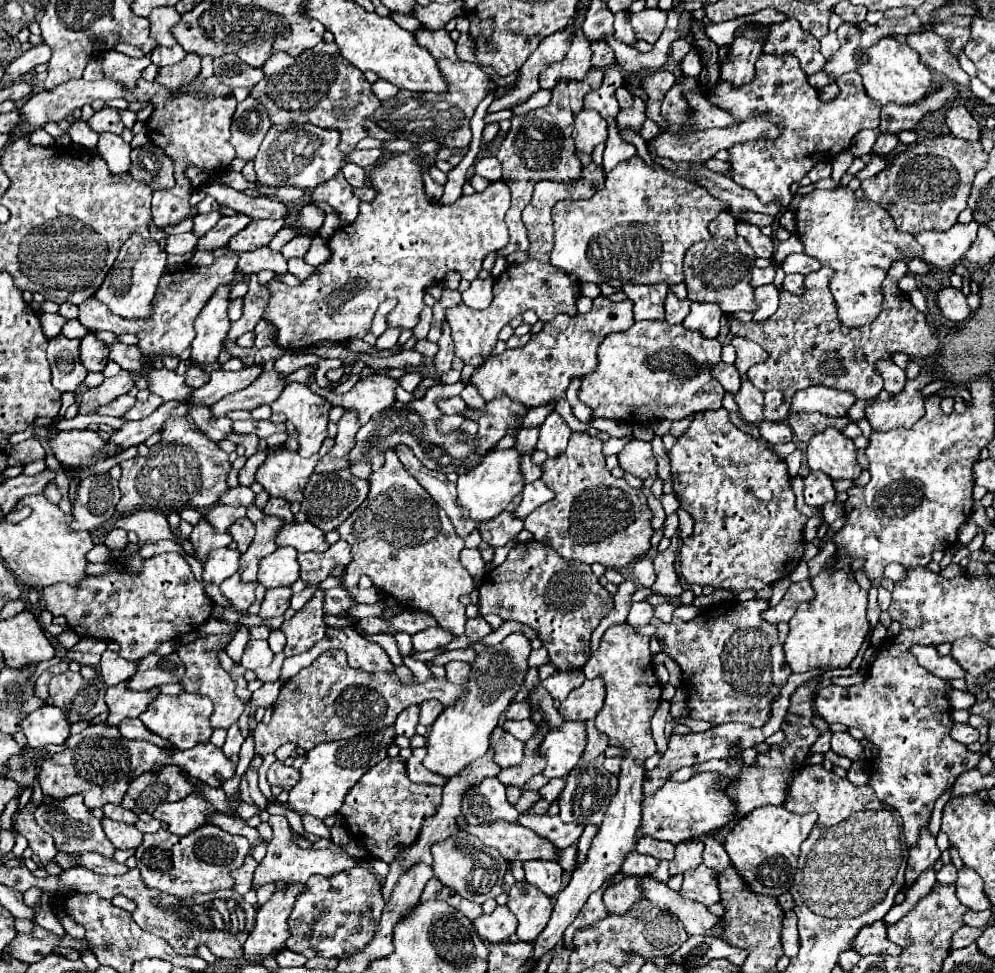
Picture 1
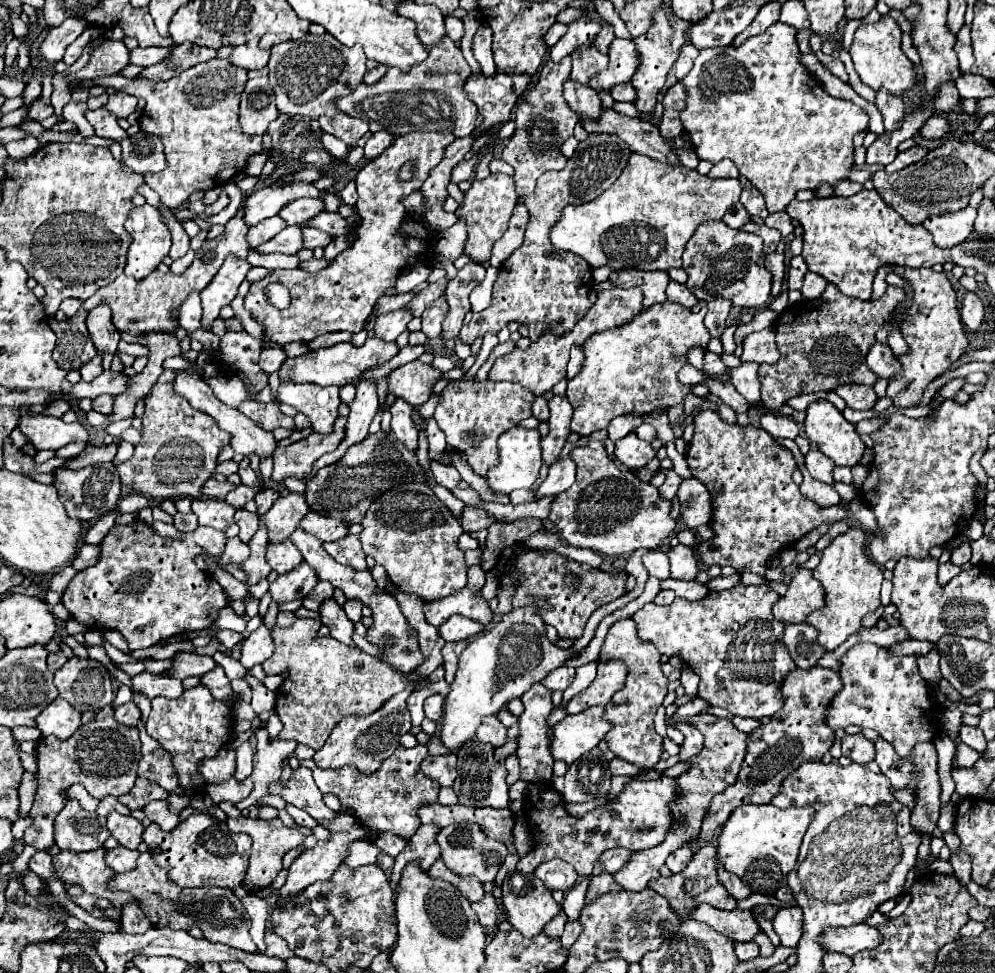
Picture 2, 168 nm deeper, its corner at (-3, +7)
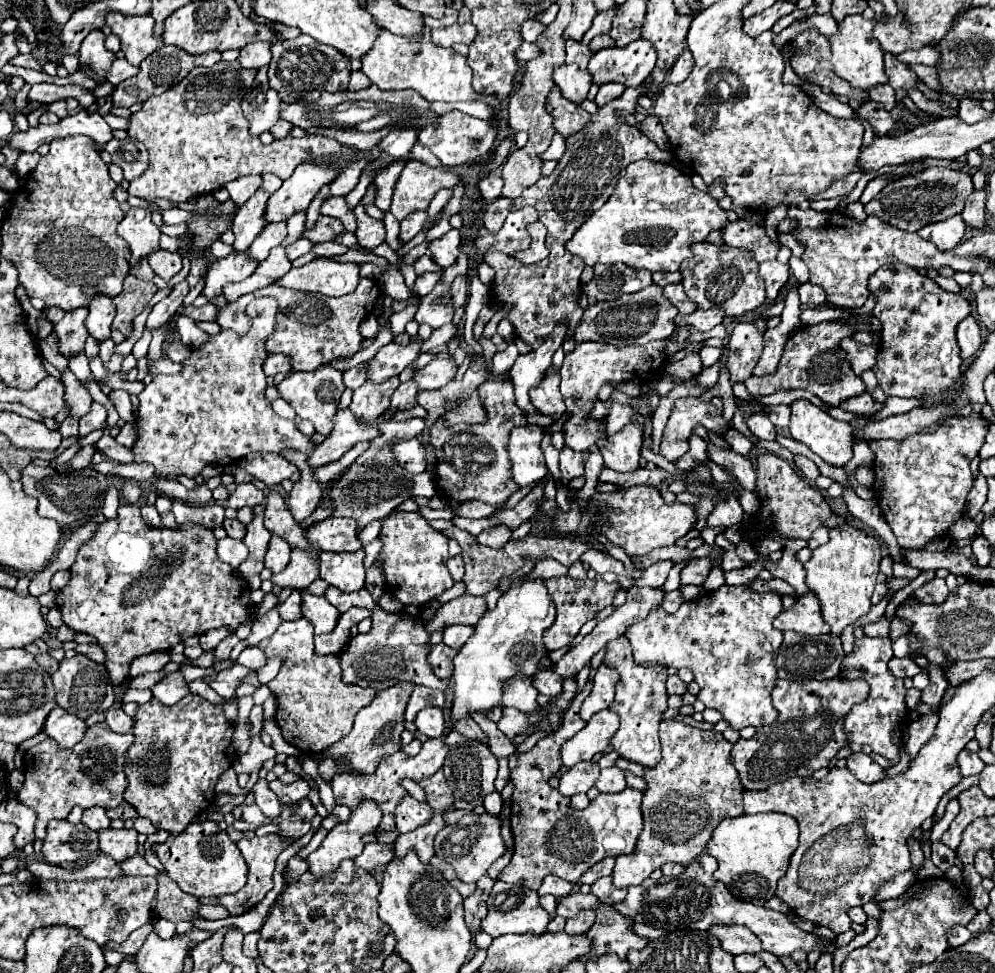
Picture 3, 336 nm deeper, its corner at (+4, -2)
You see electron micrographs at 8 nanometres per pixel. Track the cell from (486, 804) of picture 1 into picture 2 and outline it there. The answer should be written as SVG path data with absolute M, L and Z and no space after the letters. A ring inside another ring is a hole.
M468 741L460 753L456 753L460 765L458 765L458 777L454 781L454 793L462 805L468 807L496 807L504 809L510 803L508 797L508 785L506 785L506 767L498 765L494 761L494 749L492 745L484 745L482 741Z

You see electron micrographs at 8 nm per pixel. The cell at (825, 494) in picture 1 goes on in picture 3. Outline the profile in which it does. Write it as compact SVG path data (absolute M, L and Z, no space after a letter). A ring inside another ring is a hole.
M795 456L795 468L801 472L801 476L805 476L807 480L815 480L819 476L819 468L815 466L813 460L805 458L805 456Z

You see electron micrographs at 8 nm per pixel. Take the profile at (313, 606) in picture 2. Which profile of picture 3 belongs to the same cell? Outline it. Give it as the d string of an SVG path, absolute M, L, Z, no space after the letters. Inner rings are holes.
M295 590L283 604L279 604L277 606L277 610L279 610L279 616L283 618L283 620L295 620L295 618L301 618L301 594L299 594L299 590Z

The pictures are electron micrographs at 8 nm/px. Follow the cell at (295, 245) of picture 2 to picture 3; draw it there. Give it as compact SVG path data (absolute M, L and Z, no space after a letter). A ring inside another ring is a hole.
M307 238L297 240L293 246L289 246L289 260L295 260L295 258L311 252L311 248L313 248L313 242L309 242Z

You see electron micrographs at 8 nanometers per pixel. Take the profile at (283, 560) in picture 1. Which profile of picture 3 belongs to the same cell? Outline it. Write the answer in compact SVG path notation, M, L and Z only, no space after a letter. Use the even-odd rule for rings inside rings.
M273 536L265 556L265 568L269 568L273 574L281 572L281 568L285 568L289 562L289 554L291 554L291 546L283 538Z

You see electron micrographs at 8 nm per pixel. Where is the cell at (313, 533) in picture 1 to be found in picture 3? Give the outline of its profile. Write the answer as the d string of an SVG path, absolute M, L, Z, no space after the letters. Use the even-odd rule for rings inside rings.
M327 518L307 530L307 540L321 546L325 552L357 552L363 548L357 538L361 528L353 518Z

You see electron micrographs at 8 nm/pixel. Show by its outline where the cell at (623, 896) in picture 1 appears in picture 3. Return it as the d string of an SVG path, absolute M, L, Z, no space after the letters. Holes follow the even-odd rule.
M663 720L659 728L661 736L661 762L653 768L643 768L647 788L643 790L643 830L637 838L635 852L615 858L613 884L627 888L649 878L649 874L665 862L679 860L679 864L691 864L711 840L713 830L723 818L743 814L743 786L739 774L731 762L733 744L723 734L709 730L703 732L695 726Z

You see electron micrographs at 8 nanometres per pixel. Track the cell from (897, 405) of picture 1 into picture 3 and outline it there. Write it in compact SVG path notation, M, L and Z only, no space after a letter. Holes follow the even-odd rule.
M905 264L881 266L869 278L875 296L873 314L881 320L881 342L873 372L887 396L921 398L923 408L943 402L943 394L961 382L961 356L957 350L957 324L971 314L971 304L955 292L939 288L929 276Z

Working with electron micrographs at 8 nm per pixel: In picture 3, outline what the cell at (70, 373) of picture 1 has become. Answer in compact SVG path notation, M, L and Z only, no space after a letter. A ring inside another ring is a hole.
M81 306L65 312L63 320L55 324L55 332L59 336L59 350L63 356L69 358L83 350L87 338L85 318L87 318L87 306Z

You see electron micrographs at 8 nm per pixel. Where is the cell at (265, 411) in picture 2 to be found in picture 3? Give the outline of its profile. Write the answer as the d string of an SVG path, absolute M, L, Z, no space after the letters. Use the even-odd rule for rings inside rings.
M255 298L255 300L247 306L245 312L247 312L247 316L251 318L251 330L249 330L247 334L239 336L239 334L233 332L233 330L221 330L219 334L209 336L209 340L207 340L205 344L201 344L199 348L193 348L193 350L191 350L191 356L181 362L183 370L181 370L177 376L155 376L155 378L143 388L143 392L139 394L141 404L139 404L139 408L137 408L137 430L139 430L139 438L137 438L135 446L133 446L135 462L153 464L153 466L157 468L157 474L159 474L159 476L173 480L173 478L177 478L179 474L187 474L189 478L195 478L211 460L233 460L233 462L239 462L239 460L247 458L247 456L253 454L253 452L281 454L283 450L293 448L293 450L299 450L299 452L303 452L303 454L311 454L311 452L315 450L315 444L311 442L311 438L305 436L305 434L301 434L301 432L297 430L297 424L295 424L293 420L283 420L283 418L279 418L279 416L273 412L271 402L269 402L267 396L265 396L265 388L267 388L267 380L265 380L265 378L267 378L267 376L265 376L265 372L263 372L263 362L265 362L265 358L269 356L269 352L265 350L265 340L267 340L267 336L269 336L267 330L265 330L265 326L275 326L275 316L277 316L277 312L279 312L277 300L275 300L275 298Z

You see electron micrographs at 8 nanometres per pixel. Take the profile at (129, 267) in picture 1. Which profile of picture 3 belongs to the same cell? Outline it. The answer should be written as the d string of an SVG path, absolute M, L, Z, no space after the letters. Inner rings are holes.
M129 208L121 220L117 234L131 246L131 264L137 264L141 256L147 256L159 248L159 228L151 222L149 210Z

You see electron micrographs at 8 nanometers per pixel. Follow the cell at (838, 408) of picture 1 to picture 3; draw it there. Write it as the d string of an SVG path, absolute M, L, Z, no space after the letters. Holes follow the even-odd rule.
M867 392L861 394L861 396L855 396L855 398L849 398L845 402L839 404L839 408L847 410L847 412L853 412L853 414L875 414L883 408L883 404L879 404L877 400L873 400Z

